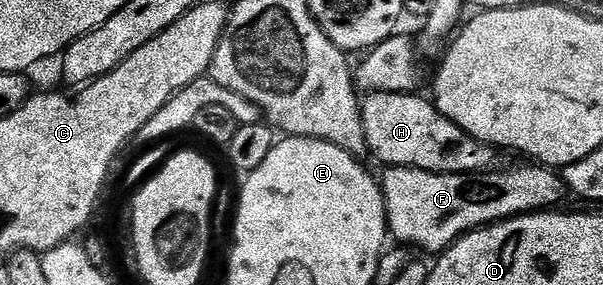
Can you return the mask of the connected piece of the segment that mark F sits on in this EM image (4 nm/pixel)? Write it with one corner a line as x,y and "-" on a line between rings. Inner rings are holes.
523,162
516,168
496,167
485,172
441,174
420,168
388,167
381,176
387,207
387,227
400,245
416,244
427,252
442,253
474,228
484,228
512,216
554,209
563,200
568,185
556,169
538,162

